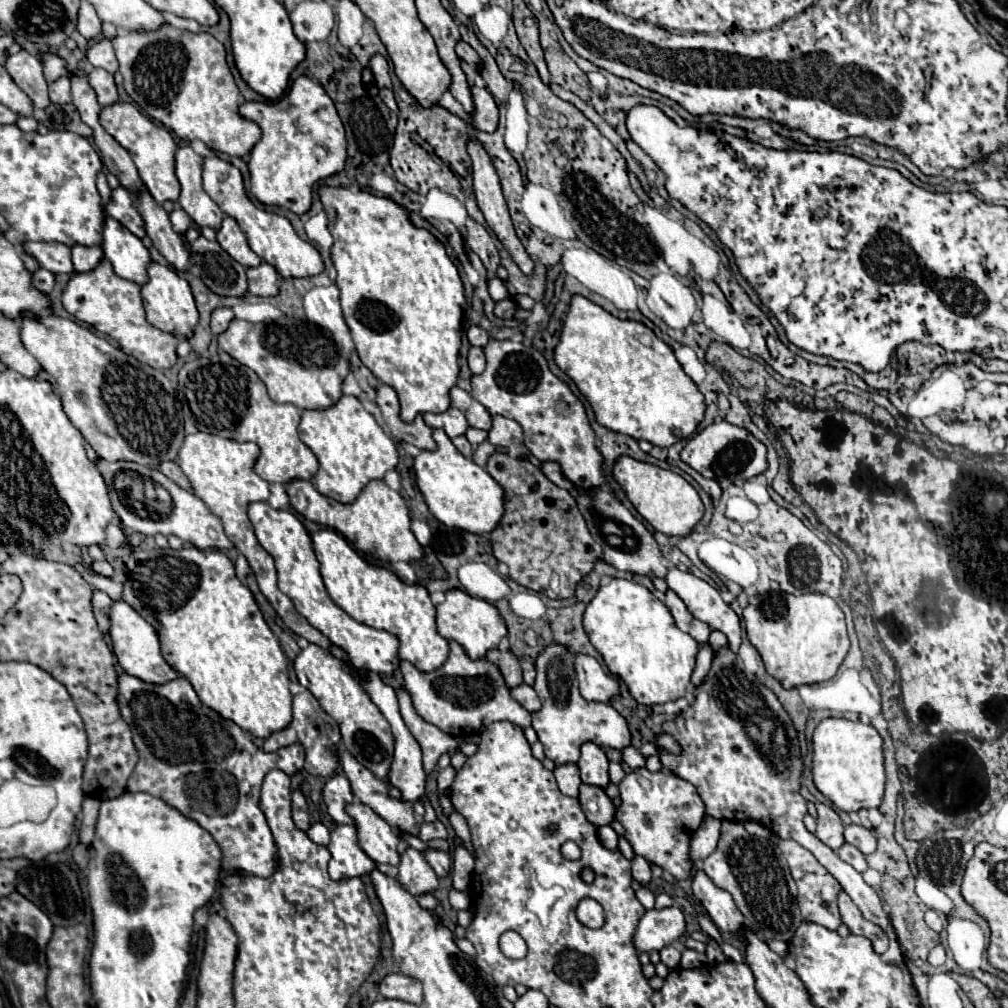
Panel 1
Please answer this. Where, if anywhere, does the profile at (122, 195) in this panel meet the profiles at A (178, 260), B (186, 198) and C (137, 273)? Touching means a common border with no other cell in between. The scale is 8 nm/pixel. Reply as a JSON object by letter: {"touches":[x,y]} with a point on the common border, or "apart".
{"A":{"touches":[139,213]},"B":"apart","C":{"touches":[124,226]}}

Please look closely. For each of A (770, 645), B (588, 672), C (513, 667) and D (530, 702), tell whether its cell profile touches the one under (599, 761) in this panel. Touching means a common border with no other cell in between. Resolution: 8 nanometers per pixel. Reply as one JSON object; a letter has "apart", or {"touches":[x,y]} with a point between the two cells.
{"A":"apart","B":"apart","C":"apart","D":"apart"}

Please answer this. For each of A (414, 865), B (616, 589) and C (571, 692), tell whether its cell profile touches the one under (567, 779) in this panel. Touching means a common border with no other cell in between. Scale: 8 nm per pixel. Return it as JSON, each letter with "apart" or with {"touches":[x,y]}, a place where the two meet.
{"A":"apart","B":"apart","C":{"touches":[566,763]}}

